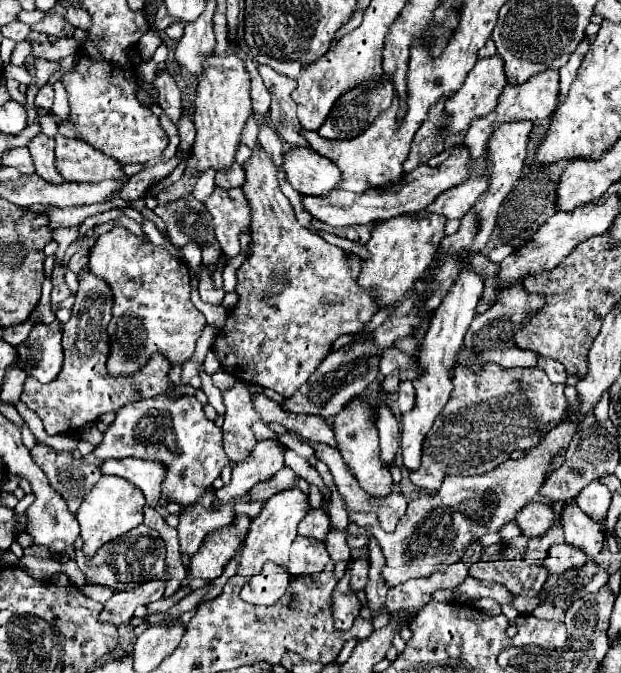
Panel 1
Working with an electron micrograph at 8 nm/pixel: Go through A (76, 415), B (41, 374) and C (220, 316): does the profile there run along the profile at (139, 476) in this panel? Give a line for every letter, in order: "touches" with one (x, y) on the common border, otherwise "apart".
A: apart
B: apart
C: apart

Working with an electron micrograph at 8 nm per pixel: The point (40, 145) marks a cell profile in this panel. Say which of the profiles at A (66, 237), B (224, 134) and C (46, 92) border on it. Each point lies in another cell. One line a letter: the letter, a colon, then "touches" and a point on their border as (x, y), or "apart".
A: apart
B: apart
C: apart

